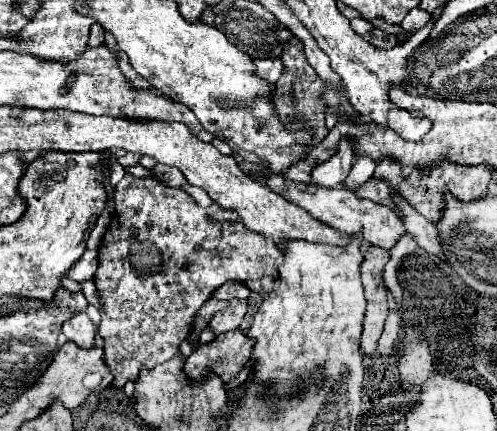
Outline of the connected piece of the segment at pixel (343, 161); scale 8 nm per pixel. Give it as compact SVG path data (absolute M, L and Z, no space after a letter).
M343 138L339 142L339 152L313 170L313 182L325 188L339 188L343 186L347 174L351 172L353 162L355 162L353 142L351 138Z

